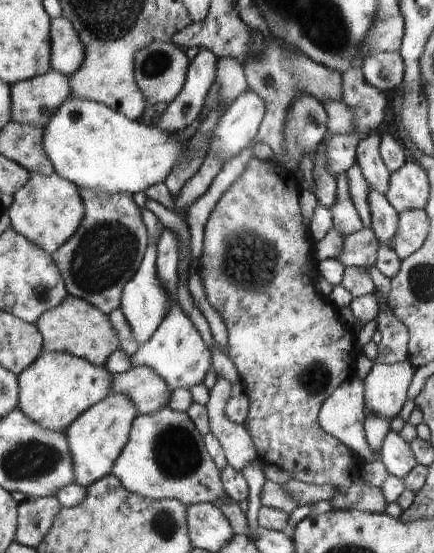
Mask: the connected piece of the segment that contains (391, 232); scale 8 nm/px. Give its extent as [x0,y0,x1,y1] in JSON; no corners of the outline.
[368,189,400,249]

